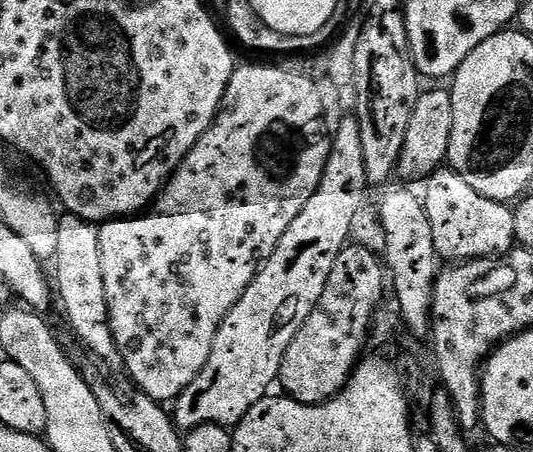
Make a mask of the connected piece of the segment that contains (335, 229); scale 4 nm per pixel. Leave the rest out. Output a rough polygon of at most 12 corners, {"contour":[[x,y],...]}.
{"contour":[[360,123],[176,398],[177,429],[239,425],[349,244],[370,182]]}

